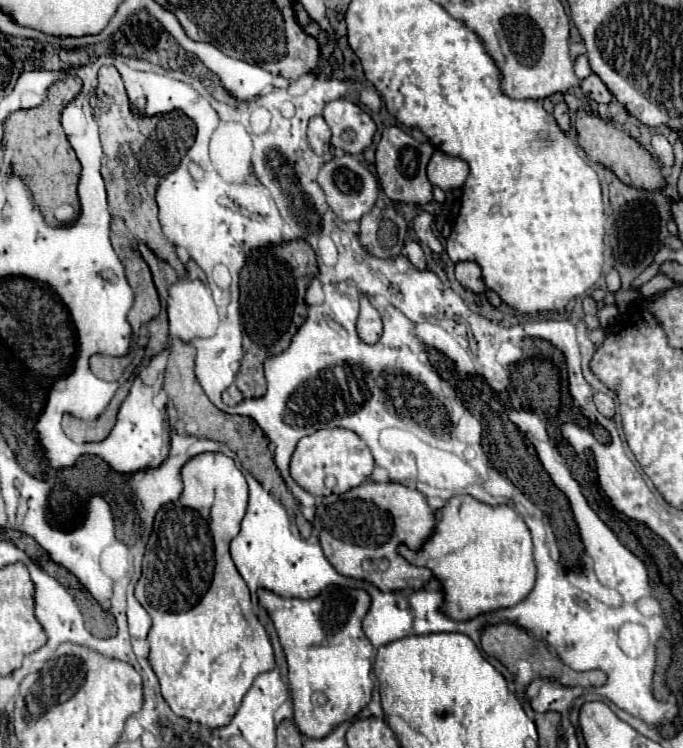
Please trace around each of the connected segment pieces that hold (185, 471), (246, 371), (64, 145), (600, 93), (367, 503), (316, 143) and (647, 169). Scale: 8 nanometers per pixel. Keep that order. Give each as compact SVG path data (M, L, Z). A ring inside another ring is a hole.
M200 453L192 459L188 459L182 467L182 495L178 497L178 501L168 503L166 507L162 507L154 519L154 529L150 533L148 545L146 545L146 553L144 553L144 565L142 565L142 577L138 581L136 587L136 599L140 601L140 605L150 613L152 617L152 629L148 633L148 643L150 643L150 663L152 669L156 673L156 677L160 679L160 689L162 689L162 697L166 699L166 703L170 705L170 709L188 719L188 721L196 721L200 725L208 725L208 727L222 727L226 725L238 711L242 697L246 695L246 691L250 689L250 685L254 683L254 679L260 673L272 671L274 669L274 653L272 653L272 645L270 645L270 637L264 631L264 627L260 625L254 609L252 609L252 601L250 601L250 593L248 587L244 583L244 579L240 577L240 573L236 571L232 559L230 559L230 541L238 535L240 531L240 521L246 513L246 505L248 505L248 485L244 479L244 473L236 467L234 459L230 459L224 453Z
M304 239L282 241L270 247L254 249L246 267L240 269L240 313L244 325L244 363L236 373L234 385L224 391L226 405L236 405L248 397L260 397L266 391L262 361L284 351L298 327L306 321L306 287L316 271L316 255Z
M66 77L56 81L44 99L42 105L26 111L16 111L4 121L4 139L2 139L2 163L4 153L8 163L6 169L14 175L22 175L26 185L32 191L34 203L40 207L42 215L50 225L56 225L54 209L62 203L72 203L78 209L78 195L76 185L80 177L80 163L76 159L74 149L68 143L66 133L60 125L62 109L80 93L82 81L80 77Z
M592 73L588 79L584 79L584 81L580 83L580 87L582 87L582 93L584 93L586 97L590 97L592 101L596 101L596 103L610 103L610 101L612 101L610 91L608 91L606 85L600 81L600 77L594 75L594 73Z
M362 483L342 495L328 495L320 503L316 511L314 529L320 535L320 545L326 559L332 567L346 577L362 579L376 585L380 591L402 591L402 589L422 589L434 577L428 569L418 569L416 565L408 563L400 553L398 545L406 545L412 551L420 551L422 545L432 537L436 529L436 513L430 509L426 497L418 489L404 487L400 483Z
M312 117L308 123L308 143L316 155L324 155L330 149L330 127L322 117Z
M578 111L576 113L576 131L578 131L578 143L586 151L588 159L608 167L622 183L626 183L630 187L642 187L646 191L654 191L654 189L662 191L666 187L666 179L660 171L660 163L622 129L600 119L598 115L588 115L588 113Z

